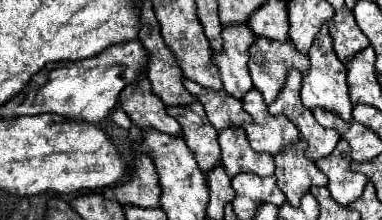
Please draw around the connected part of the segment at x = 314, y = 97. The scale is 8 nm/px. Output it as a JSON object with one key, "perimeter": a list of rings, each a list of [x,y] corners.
{"perimeter":[[[326,25],[320,29],[314,45],[310,47],[308,59],[310,59],[310,71],[304,75],[302,91],[300,91],[304,107],[310,109],[310,111],[320,107],[324,111],[338,115],[344,121],[352,121],[352,105],[350,105],[350,99],[348,99],[348,85],[346,85],[346,67],[336,57],[334,49],[332,49],[332,37],[330,37]]]}

